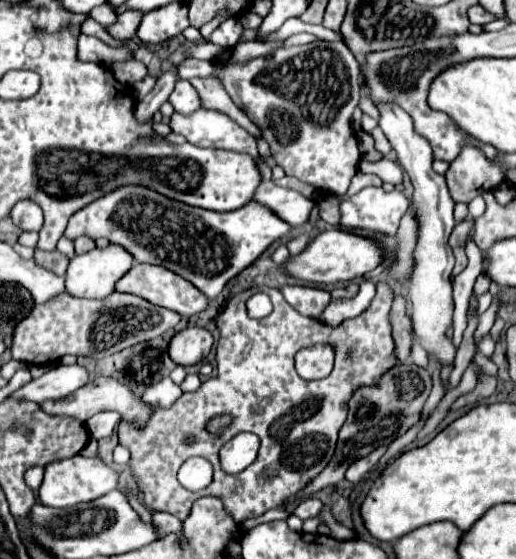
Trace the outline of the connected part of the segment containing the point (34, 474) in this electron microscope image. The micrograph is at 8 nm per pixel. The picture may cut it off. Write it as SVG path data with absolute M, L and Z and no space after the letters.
M30 468L26 472L26 484L30 484L30 488L34 492L38 492L38 488L42 484L42 476L44 476L44 468Z

